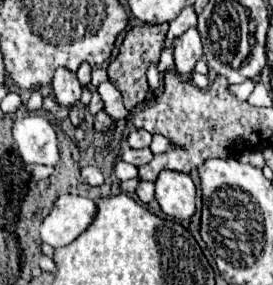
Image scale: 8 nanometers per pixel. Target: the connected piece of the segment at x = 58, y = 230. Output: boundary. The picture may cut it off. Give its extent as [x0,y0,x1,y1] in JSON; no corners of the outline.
[40,194,94,248]

